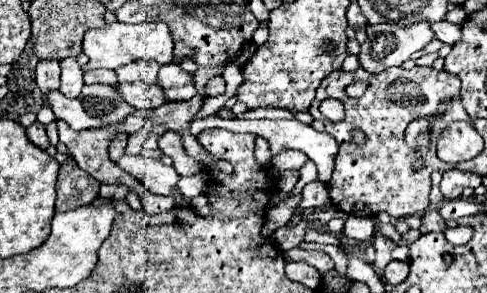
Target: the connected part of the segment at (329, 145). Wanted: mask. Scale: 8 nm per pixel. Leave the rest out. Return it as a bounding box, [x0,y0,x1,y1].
[190,115,338,183]

